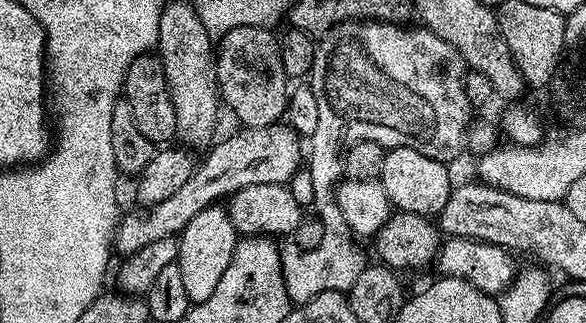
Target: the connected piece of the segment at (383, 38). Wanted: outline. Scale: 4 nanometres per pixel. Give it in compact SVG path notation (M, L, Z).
M353 20L350 22L342 22L339 26L333 26L319 39L318 45L315 47L315 58L310 73L310 85L312 90L318 96L318 128L314 128L314 132L310 136L312 142L312 151L306 154L306 170L308 166L308 174L312 178L320 178L320 214L318 220L324 225L324 235L322 236L322 244L313 250L304 250L294 240L288 240L283 243L282 254L286 259L289 267L296 266L301 262L302 265L317 266L320 269L320 279L316 282L316 287L310 290L311 296L322 296L322 292L334 292L335 290L347 292L351 290L354 280L358 280L358 276L364 271L366 265L365 259L362 260L356 255L356 242L352 229L348 226L346 220L342 218L342 208L338 208L334 197L334 184L339 183L345 177L344 173L344 156L348 152L348 147L358 144L359 142L373 142L385 148L397 146L398 148L414 148L418 152L422 152L422 156L430 156L434 160L445 164L452 164L452 161L459 156L468 146L468 127L474 121L474 108L470 104L470 100L466 96L466 88L464 87L464 79L466 77L466 63L464 57L453 48L446 40L442 40L434 32L417 28L417 30L403 30L403 25L387 20Z

